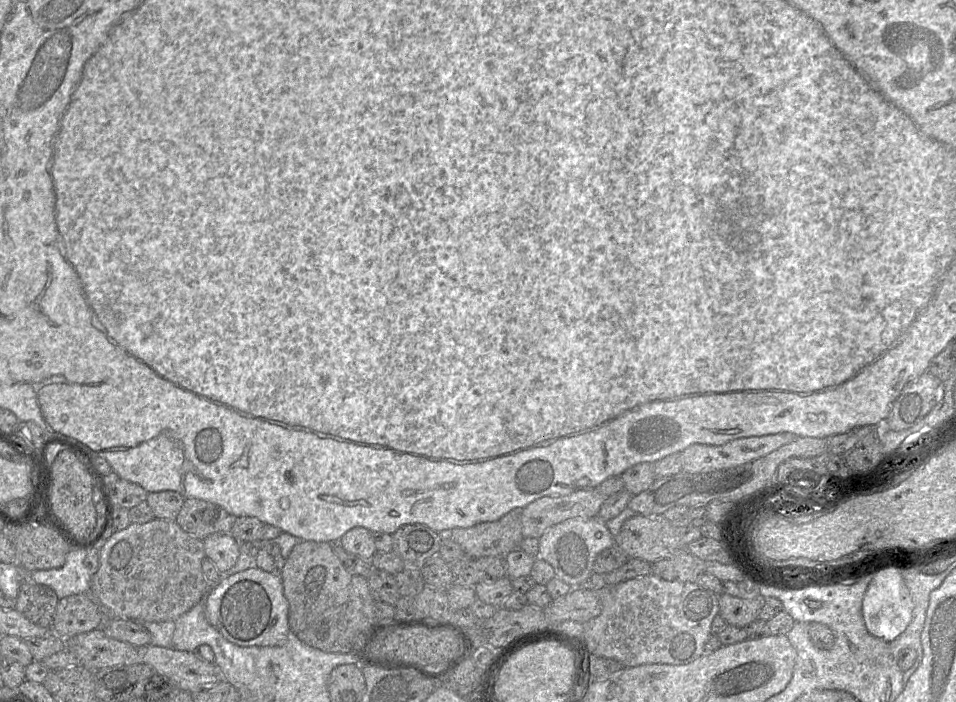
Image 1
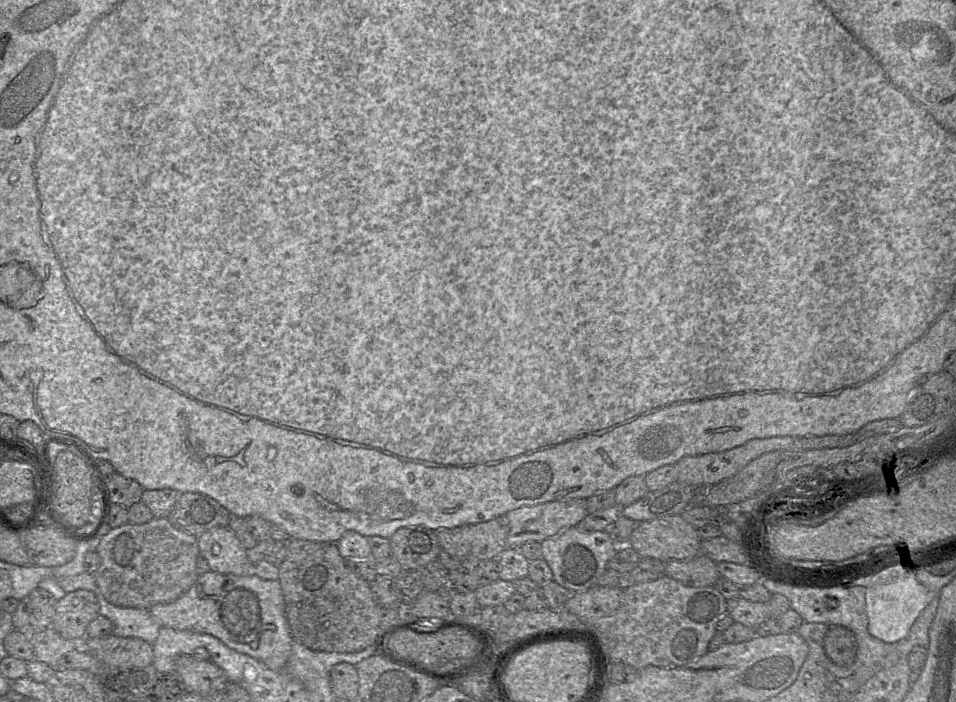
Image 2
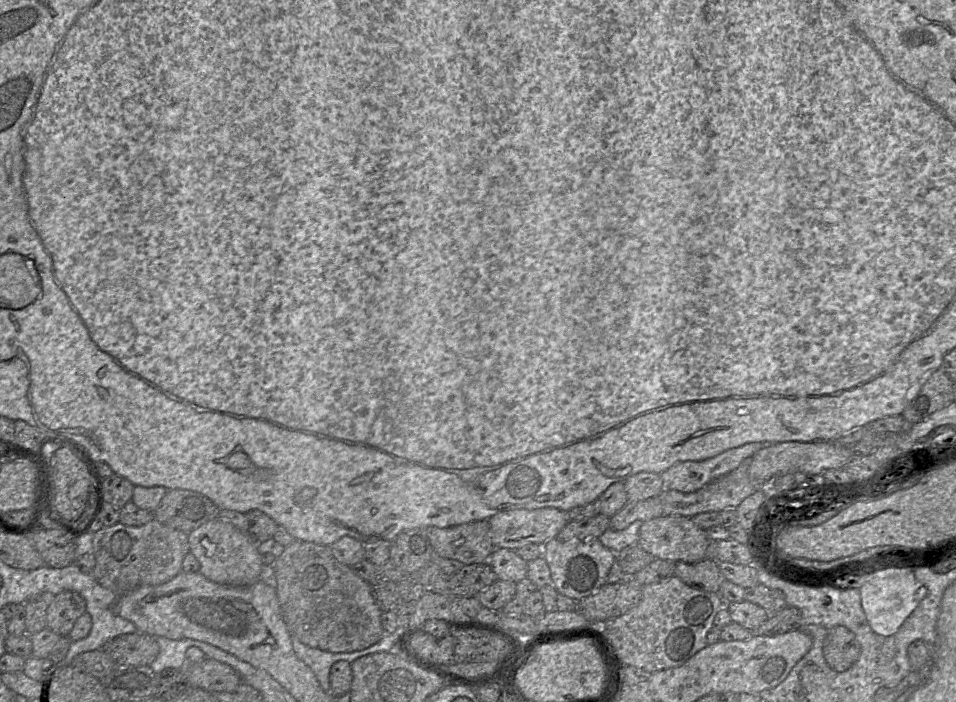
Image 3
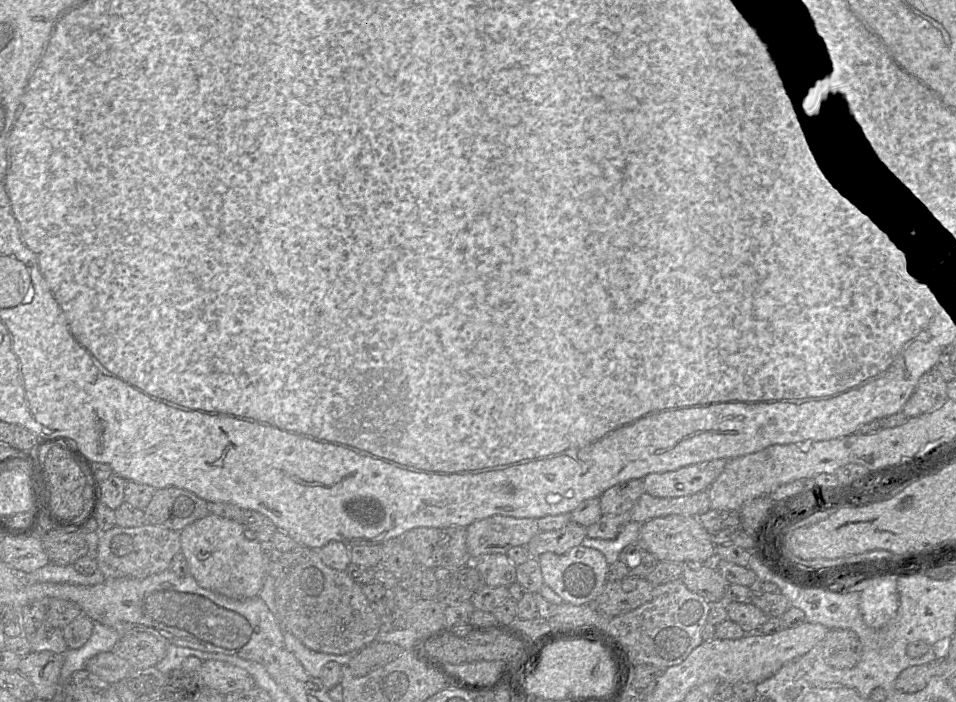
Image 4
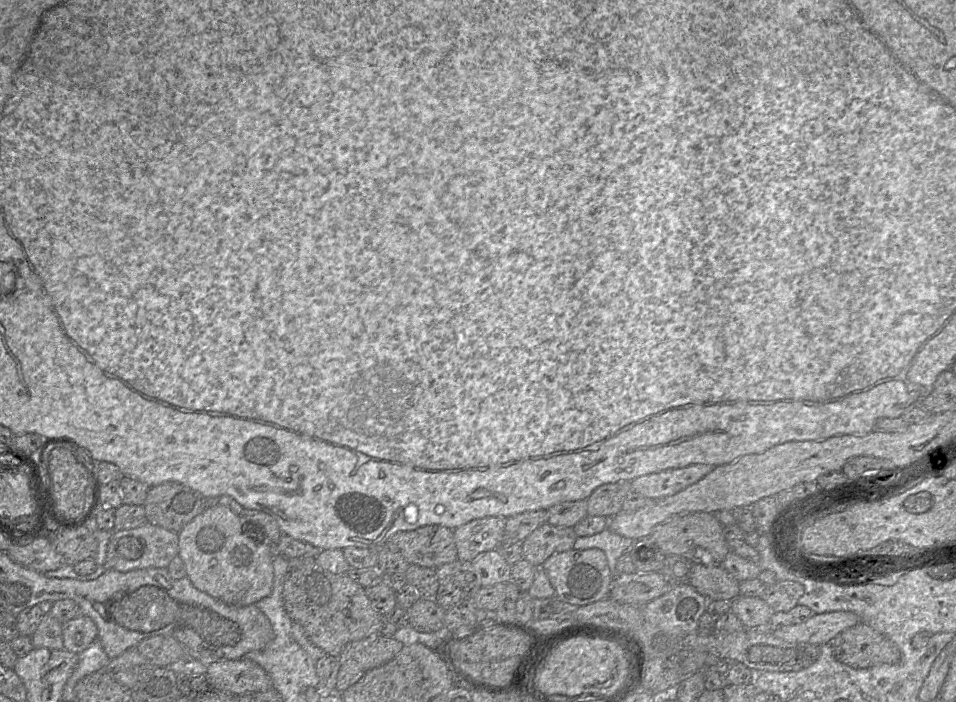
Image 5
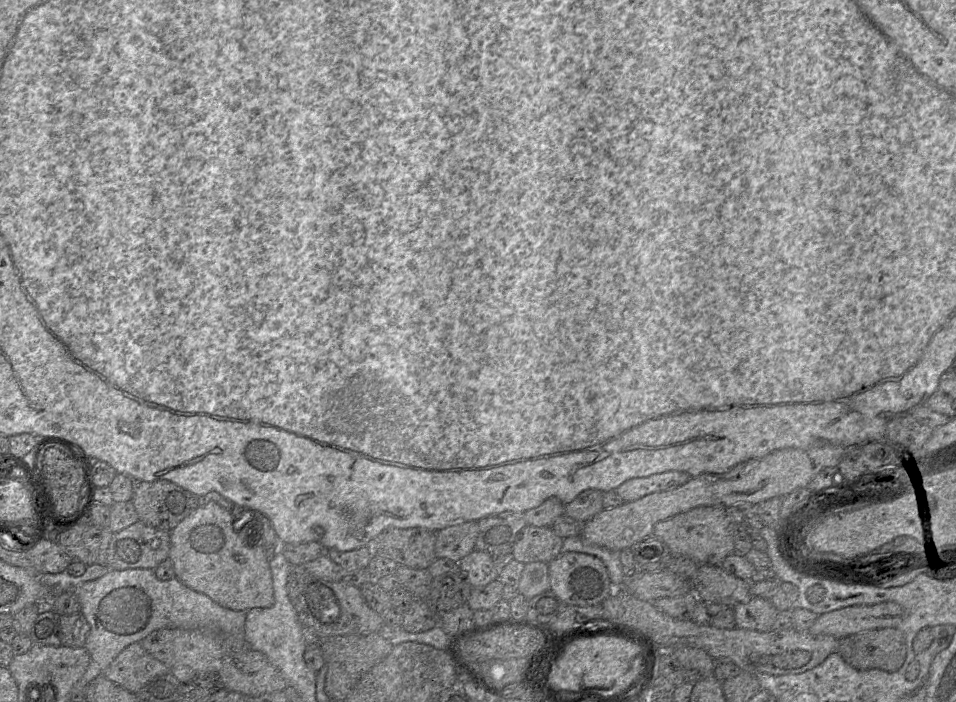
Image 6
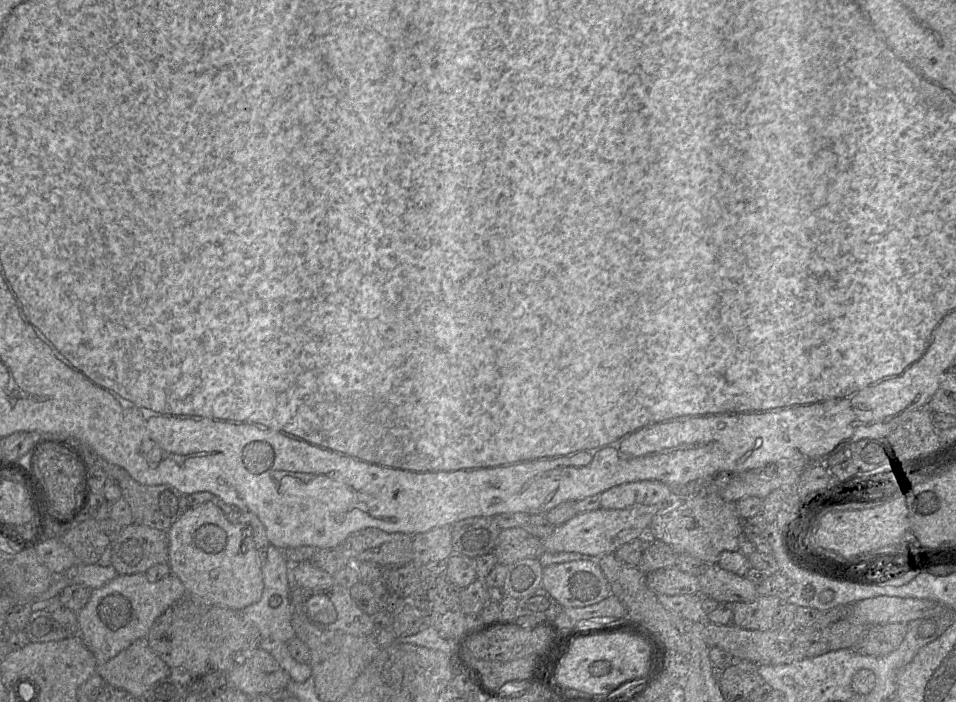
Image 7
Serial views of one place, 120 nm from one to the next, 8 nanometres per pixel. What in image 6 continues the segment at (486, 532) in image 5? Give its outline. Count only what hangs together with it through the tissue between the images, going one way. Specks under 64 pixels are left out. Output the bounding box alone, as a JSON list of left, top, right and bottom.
[435,521,477,562]

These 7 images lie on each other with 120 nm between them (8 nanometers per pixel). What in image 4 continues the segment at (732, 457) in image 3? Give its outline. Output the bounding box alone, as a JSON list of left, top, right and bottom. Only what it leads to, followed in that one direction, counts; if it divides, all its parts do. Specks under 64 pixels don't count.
[643,459,730,497]

